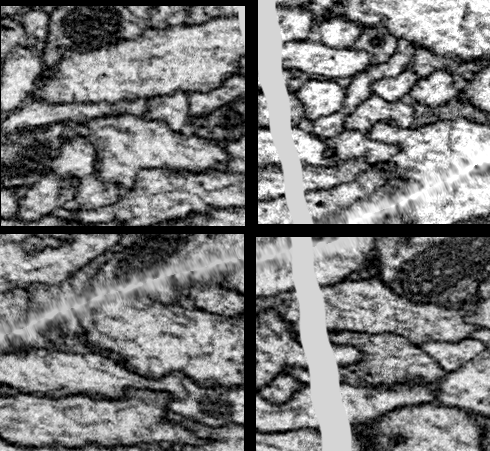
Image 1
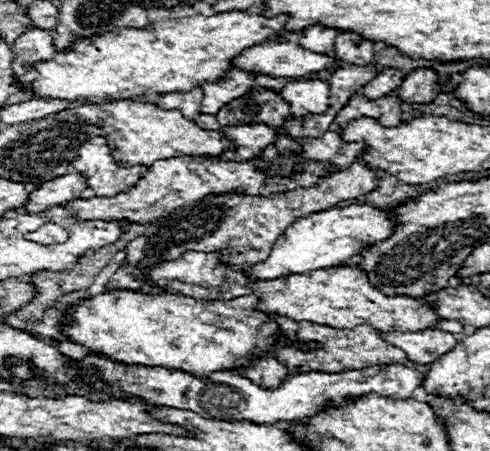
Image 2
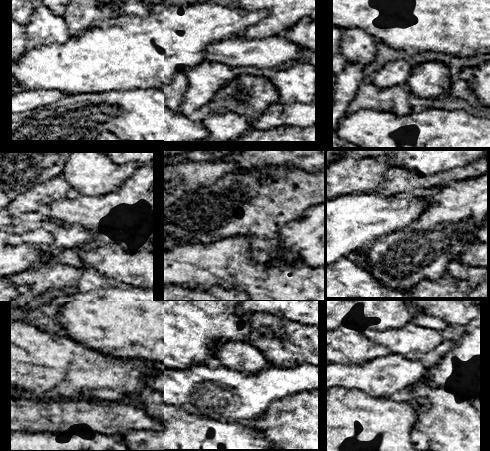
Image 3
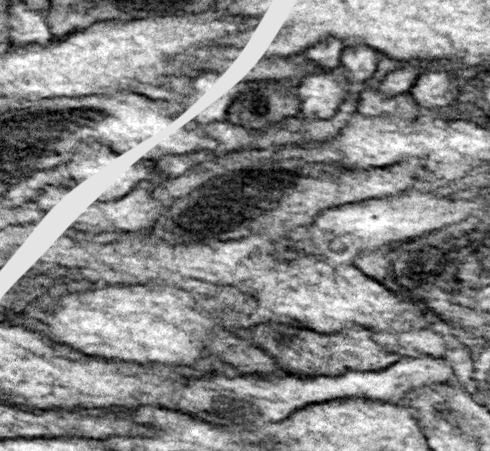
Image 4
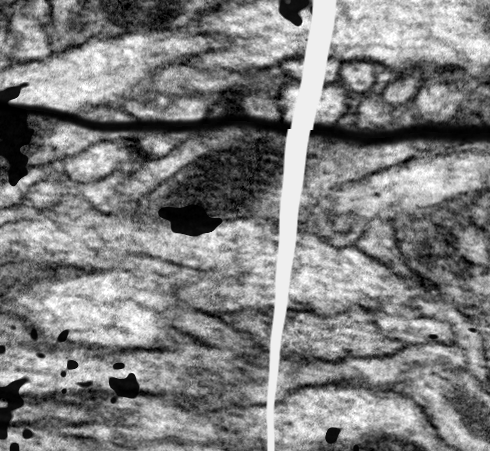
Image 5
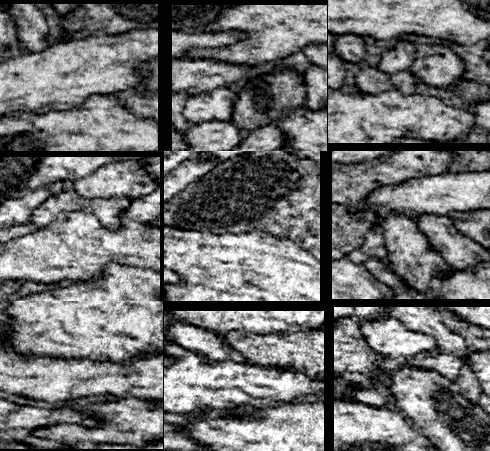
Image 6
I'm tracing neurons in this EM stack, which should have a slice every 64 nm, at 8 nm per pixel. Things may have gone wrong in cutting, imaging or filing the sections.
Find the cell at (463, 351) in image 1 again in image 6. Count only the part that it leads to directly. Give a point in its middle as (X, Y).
(388, 337)

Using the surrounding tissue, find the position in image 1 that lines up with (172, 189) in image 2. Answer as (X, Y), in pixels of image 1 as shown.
(154, 198)

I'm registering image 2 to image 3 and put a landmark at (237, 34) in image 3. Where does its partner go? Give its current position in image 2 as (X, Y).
(249, 44)

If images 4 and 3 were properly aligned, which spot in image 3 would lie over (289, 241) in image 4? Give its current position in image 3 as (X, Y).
(281, 236)

